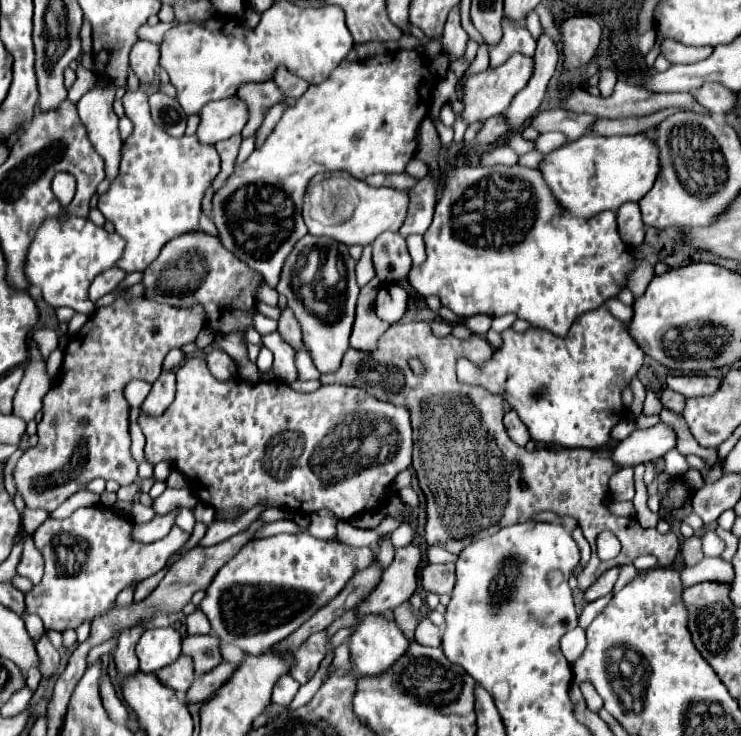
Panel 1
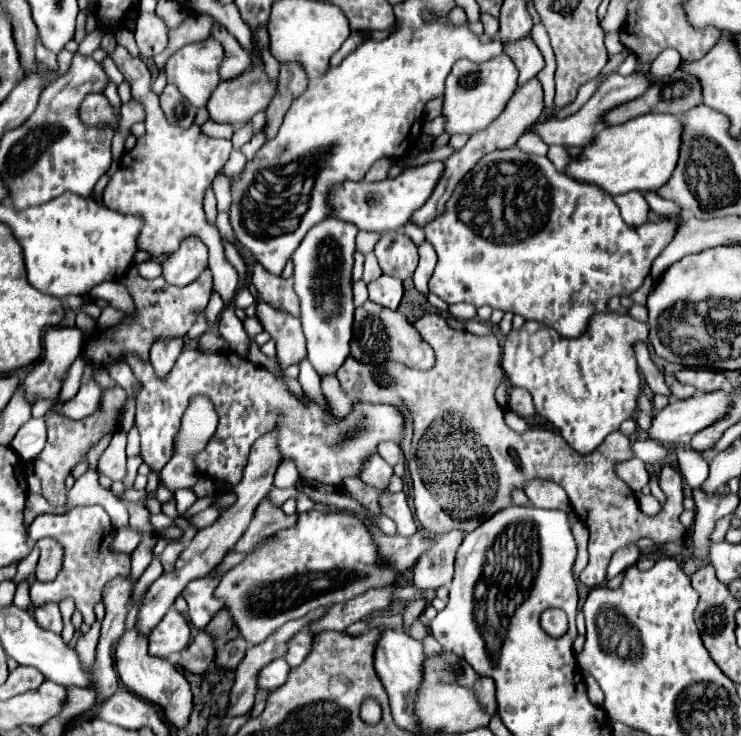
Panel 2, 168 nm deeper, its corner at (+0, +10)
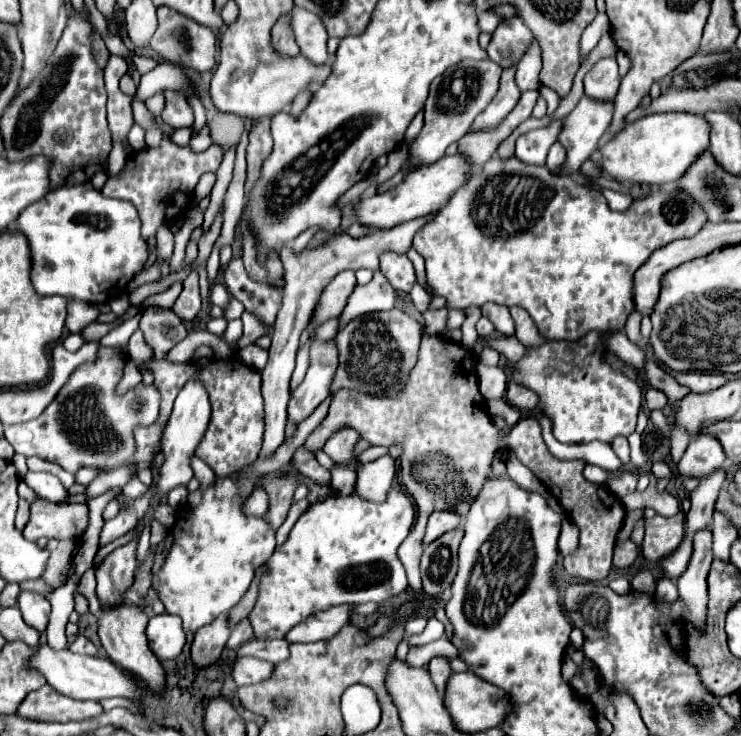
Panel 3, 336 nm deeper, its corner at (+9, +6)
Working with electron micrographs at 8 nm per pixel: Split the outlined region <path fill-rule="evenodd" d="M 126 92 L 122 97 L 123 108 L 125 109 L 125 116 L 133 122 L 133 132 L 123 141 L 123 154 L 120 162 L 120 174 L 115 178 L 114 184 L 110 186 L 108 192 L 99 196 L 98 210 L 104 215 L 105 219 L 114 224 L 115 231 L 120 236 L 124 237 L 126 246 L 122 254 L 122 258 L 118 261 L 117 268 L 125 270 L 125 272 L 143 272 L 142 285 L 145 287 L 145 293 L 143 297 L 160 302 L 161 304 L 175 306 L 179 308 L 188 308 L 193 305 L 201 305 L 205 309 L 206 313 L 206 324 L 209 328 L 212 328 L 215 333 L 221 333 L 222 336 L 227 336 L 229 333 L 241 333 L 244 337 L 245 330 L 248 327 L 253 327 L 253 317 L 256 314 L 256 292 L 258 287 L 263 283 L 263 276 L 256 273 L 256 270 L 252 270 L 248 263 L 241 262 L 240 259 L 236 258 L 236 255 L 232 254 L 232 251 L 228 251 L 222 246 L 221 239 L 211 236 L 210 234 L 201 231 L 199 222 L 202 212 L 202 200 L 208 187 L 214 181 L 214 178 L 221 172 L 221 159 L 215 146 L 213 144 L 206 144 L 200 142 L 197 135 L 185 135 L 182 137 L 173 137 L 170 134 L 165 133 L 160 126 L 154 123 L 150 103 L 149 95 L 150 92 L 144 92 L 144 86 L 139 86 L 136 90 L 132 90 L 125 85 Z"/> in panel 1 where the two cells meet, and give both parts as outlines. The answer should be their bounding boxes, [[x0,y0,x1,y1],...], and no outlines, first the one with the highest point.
[[98,85,221,272],[141,231,263,337]]

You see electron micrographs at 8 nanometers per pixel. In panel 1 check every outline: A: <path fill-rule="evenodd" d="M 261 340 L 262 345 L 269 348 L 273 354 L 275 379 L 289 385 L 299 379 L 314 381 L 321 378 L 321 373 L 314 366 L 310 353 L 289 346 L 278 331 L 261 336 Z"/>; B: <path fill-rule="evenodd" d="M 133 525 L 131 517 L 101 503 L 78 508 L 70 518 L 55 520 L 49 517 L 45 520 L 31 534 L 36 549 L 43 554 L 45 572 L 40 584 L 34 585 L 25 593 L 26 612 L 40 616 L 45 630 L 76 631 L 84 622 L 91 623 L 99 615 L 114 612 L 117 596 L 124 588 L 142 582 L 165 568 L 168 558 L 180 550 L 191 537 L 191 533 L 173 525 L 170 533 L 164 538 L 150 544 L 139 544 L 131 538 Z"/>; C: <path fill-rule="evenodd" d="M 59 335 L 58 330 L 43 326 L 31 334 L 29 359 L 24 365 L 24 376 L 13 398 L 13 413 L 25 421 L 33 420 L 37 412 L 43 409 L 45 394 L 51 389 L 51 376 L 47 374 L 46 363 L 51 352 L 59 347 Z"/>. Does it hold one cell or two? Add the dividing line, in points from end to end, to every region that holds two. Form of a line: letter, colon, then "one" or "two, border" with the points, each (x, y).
A: two, border (295, 350), (293, 361), (299, 378)
B: one
C: two, border (30, 340), (37, 345), (41, 357), (46, 362)

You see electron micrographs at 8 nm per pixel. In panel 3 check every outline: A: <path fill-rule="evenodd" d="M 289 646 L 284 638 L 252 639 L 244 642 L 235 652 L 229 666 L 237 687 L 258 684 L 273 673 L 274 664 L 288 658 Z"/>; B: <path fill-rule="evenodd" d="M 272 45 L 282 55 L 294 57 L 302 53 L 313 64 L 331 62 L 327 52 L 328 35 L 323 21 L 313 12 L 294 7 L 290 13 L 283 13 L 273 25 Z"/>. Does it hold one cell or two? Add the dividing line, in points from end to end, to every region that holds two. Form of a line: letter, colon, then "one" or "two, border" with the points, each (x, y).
A: two, border (235, 656), (250, 655), (269, 661), (273, 665)
B: two, border (290, 13), (291, 28), (300, 52)

